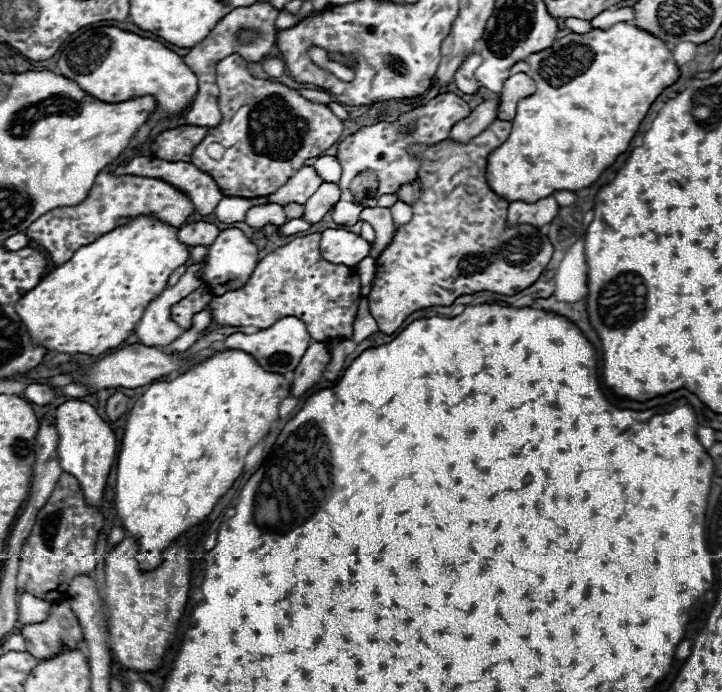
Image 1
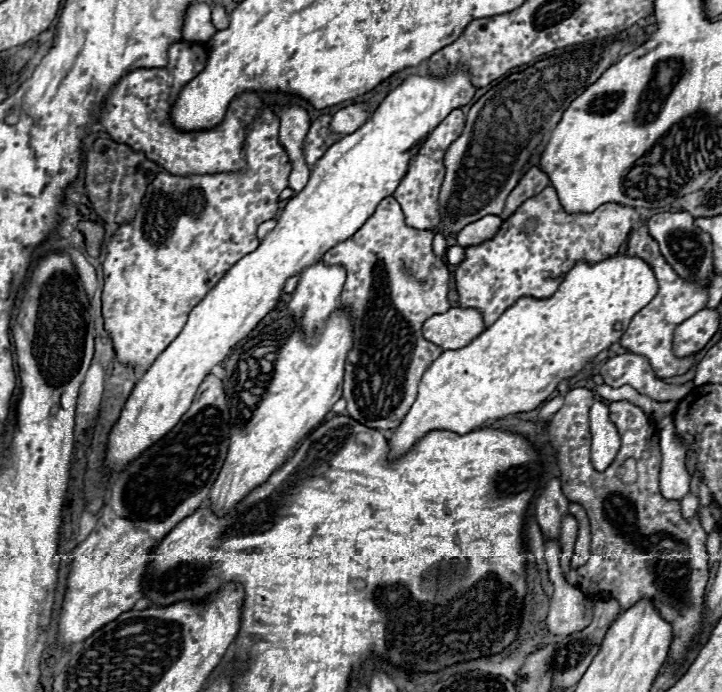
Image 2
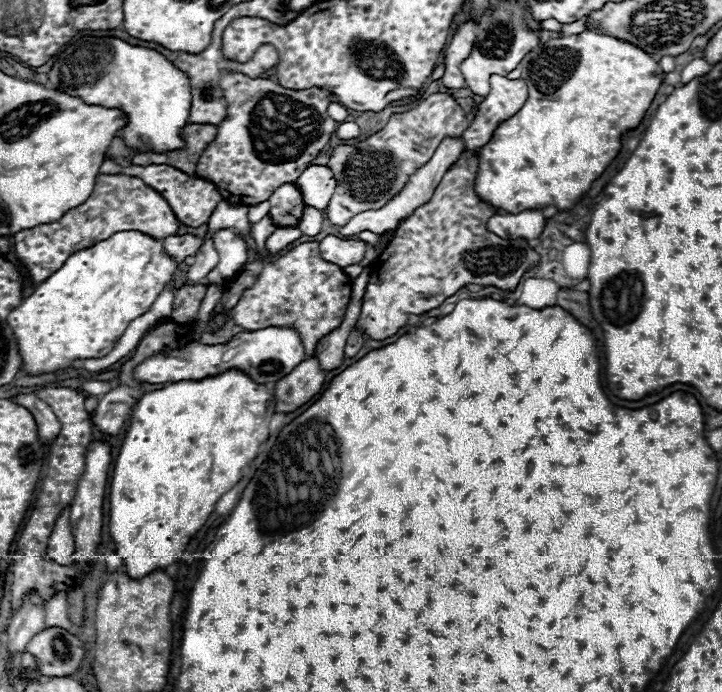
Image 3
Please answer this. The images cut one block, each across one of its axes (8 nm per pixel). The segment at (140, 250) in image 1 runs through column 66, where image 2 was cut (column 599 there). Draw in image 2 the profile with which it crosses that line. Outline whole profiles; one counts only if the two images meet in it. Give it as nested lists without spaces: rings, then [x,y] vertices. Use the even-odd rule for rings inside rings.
[[[620,252],[612,258],[600,260],[598,264],[588,264],[580,260],[564,276],[562,284],[550,298],[518,298],[516,304],[512,304],[492,326],[488,326],[468,346],[458,350],[446,350],[430,364],[430,368],[420,380],[416,402],[404,416],[398,430],[392,432],[390,456],[398,458],[406,454],[430,430],[450,430],[456,434],[466,434],[480,428],[488,420],[534,410],[556,390],[560,380],[576,376],[588,364],[590,358],[618,342],[634,314],[640,312],[656,296],[656,292],[658,282],[654,278],[654,270],[642,258]]]

